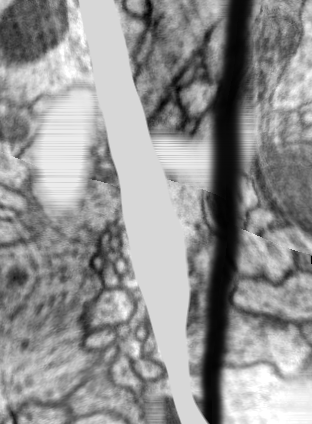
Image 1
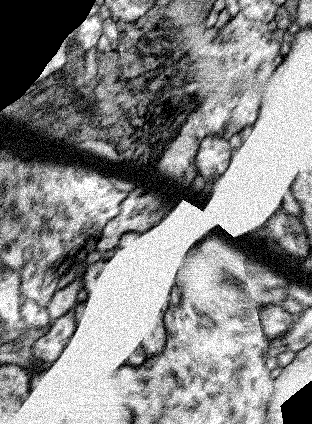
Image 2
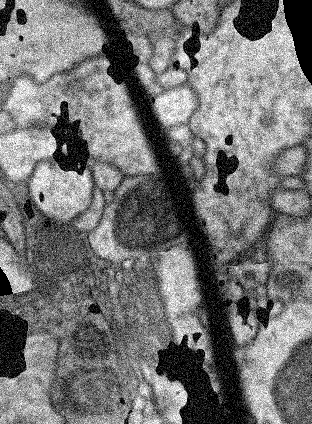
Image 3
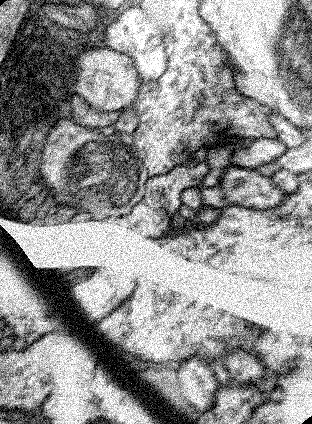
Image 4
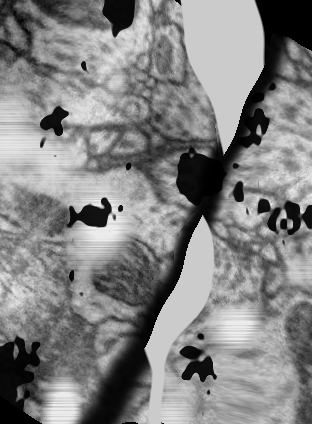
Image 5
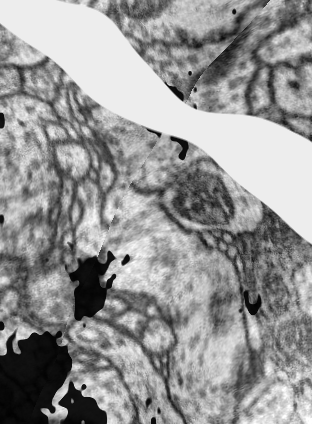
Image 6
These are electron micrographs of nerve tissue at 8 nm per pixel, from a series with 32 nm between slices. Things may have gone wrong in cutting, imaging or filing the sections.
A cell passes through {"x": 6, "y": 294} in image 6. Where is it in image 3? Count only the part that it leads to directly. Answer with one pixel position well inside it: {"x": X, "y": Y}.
{"x": 295, "y": 202}

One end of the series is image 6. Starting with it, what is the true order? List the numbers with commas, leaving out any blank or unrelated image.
6, 5, 1, 3, 2, 4

